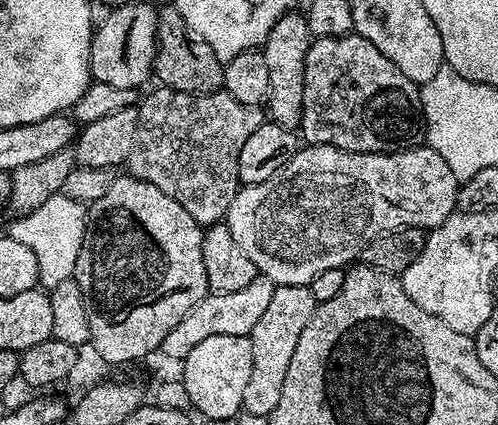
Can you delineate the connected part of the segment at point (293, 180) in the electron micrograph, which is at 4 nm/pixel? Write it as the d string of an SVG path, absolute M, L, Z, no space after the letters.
M310 146L298 149L297 155L284 166L271 180L263 180L263 184L251 184L241 186L237 191L235 200L231 200L231 208L225 213L223 219L225 225L231 228L231 236L235 236L235 241L239 243L239 248L249 259L251 264L255 264L258 275L263 278L270 278L274 286L308 286L319 272L327 272L327 268L345 268L354 261L353 258L362 253L366 242L372 238L377 238L381 234L386 234L388 230L399 230L403 226L420 226L422 228L432 228L443 224L457 210L457 191L459 189L459 179L451 168L447 168L447 160L439 156L428 146L412 146L410 150L397 150L394 154L360 154L359 152L347 152L334 146Z

